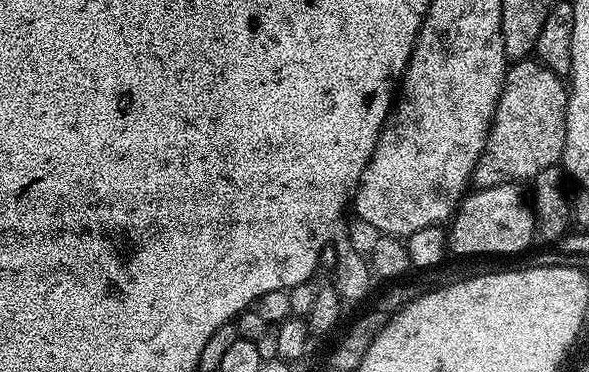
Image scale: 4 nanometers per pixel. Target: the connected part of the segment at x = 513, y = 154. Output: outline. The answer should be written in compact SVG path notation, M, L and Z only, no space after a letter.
M531 56L507 69L506 83L494 113L494 123L486 138L486 150L474 169L475 187L499 186L505 182L525 183L544 168L559 165L566 143L566 100L568 86L563 75Z

